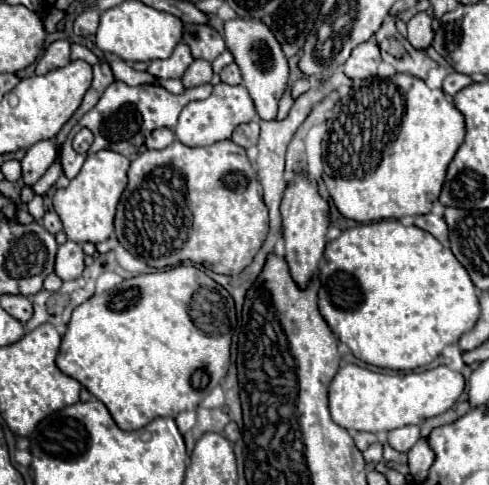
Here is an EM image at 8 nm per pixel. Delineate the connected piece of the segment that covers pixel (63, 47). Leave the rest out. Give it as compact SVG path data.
M61 39L61 41L55 41L47 47L47 51L43 53L43 57L39 59L37 63L37 75L45 75L57 67L65 67L70 59L70 43Z

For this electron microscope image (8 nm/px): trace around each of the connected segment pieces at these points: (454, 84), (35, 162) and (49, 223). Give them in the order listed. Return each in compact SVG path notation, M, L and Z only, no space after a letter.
M451 71L447 77L445 77L445 81L443 81L443 91L447 93L447 95L455 95L457 91L461 91L463 87L467 87L467 85L471 85L473 81L471 81L471 77L469 75L463 75L463 73L457 73L457 71Z
M47 139L47 141L39 141L39 143L35 143L29 151L27 151L27 155L25 155L25 159L21 161L21 167L23 167L23 191L21 191L21 199L25 201L25 203L29 203L33 197L35 197L35 193L33 193L33 185L43 177L43 173L51 167L51 163L55 161L55 155L57 155L57 151L55 151L55 145L53 145L53 141L51 139Z
M47 211L45 213L45 217L43 217L43 225L45 225L45 229L49 231L49 233L57 233L57 231L61 231L61 221L59 221L59 215L55 213L55 211Z

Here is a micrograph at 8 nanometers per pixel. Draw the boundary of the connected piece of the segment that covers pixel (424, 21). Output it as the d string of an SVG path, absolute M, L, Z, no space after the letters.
M417 13L409 23L407 23L407 29L409 29L409 43L417 49L417 51L425 51L431 43L433 43L433 37L435 37L435 31L431 27L431 17L427 13Z

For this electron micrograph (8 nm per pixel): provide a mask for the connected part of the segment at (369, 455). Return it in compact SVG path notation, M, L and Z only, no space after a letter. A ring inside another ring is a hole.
M373 443L365 453L363 453L367 463L379 463L383 459L383 445L381 443Z

